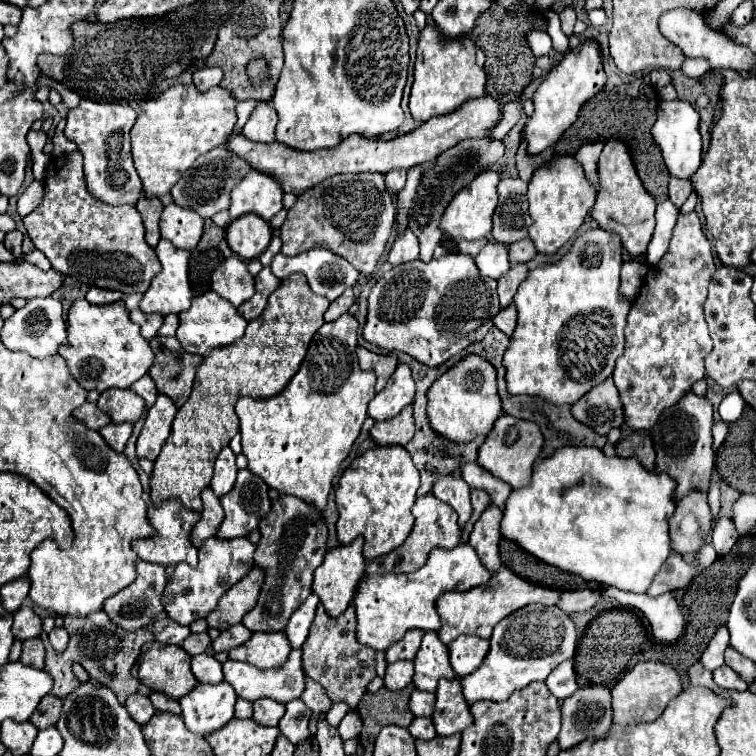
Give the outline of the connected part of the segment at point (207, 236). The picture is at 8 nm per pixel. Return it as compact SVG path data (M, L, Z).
M205 220L205 232L203 232L203 238L197 244L197 250L205 252L209 248L219 246L219 242L223 240L223 236L225 236L225 230L221 230L219 226L215 226L211 220Z

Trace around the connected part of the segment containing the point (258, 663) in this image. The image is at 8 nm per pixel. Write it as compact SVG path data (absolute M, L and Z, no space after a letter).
M271 632L271 634L253 634L247 646L239 646L239 650L231 650L229 658L237 662L247 662L261 670L279 668L287 662L291 654L291 644L285 632Z

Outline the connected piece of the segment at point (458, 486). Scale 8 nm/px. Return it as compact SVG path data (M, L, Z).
M459 476L439 478L431 492L433 492L435 498L449 504L459 514L459 526L463 530L467 526L471 514L473 514L473 506L471 506L471 500L469 500L471 488L467 486L467 482L463 482L463 478L459 478Z

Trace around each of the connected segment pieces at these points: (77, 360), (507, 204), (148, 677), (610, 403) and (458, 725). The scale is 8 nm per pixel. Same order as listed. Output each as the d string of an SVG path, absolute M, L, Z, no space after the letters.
M77 300L69 310L69 328L67 328L67 342L69 346L63 346L59 354L65 358L71 376L85 388L85 390L97 390L105 392L109 388L131 388L133 382L137 382L141 376L147 374L147 370L155 362L155 354L147 340L143 340L139 326L131 322L129 310L125 308L123 300L117 300L115 304L107 306L95 306L87 300Z
M505 178L499 184L499 206L493 214L493 238L505 246L527 238L531 226L527 182Z
M153 642L143 654L137 678L153 692L163 692L175 700L197 686L197 678L191 672L191 656L181 646L161 642Z
M609 376L605 382L591 388L581 400L577 400L571 406L571 414L601 436L605 436L615 426L623 426L621 400L613 378Z
M459 678L441 680L435 692L435 730L439 736L451 736L463 732L467 726L473 724L473 714L469 712L469 704L463 696L463 686Z

